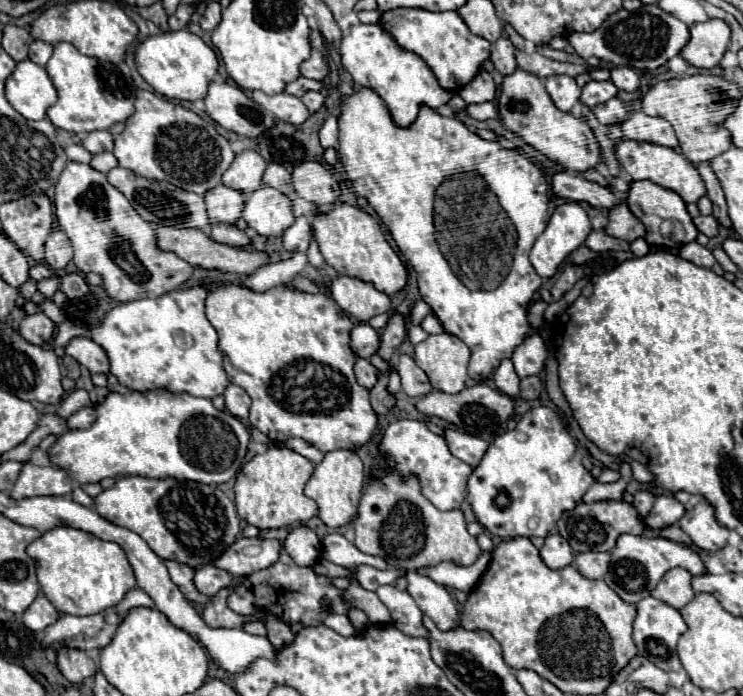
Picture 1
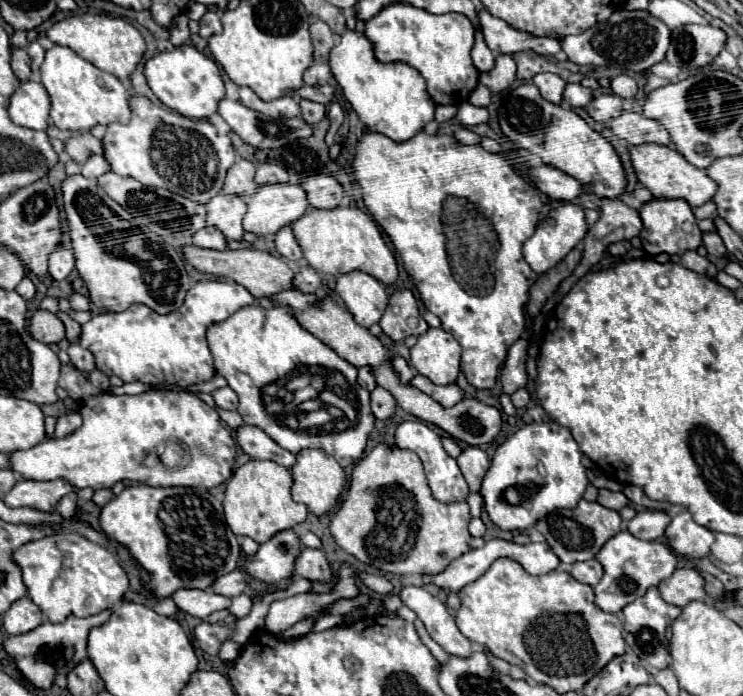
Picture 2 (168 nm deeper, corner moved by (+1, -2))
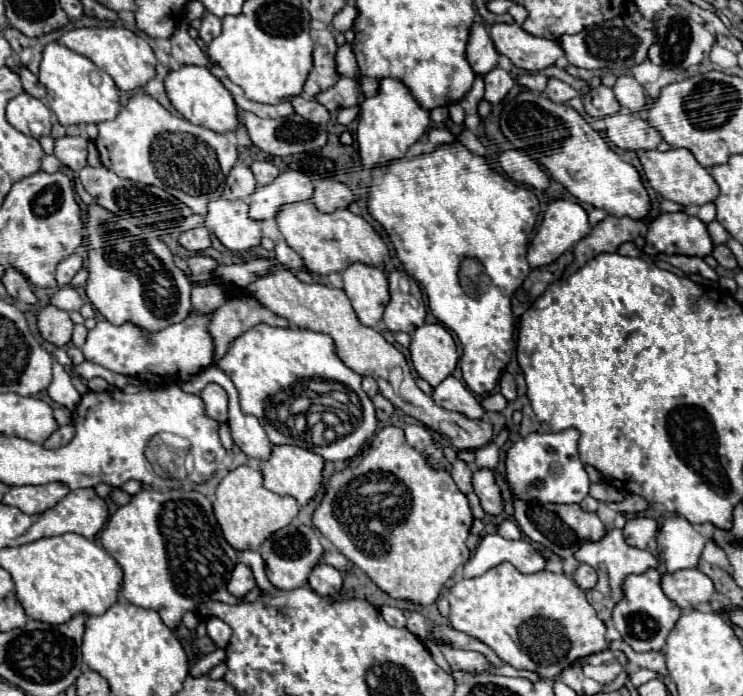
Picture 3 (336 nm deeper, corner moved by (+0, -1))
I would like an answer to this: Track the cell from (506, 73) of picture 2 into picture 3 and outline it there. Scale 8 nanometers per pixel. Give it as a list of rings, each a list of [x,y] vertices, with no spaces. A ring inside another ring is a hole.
[[[496,67],[496,69],[492,69],[492,71],[484,77],[484,83],[486,83],[484,99],[494,105],[494,103],[500,103],[500,101],[504,99],[504,95],[514,87],[516,81],[514,81],[514,77],[512,77],[508,71]]]

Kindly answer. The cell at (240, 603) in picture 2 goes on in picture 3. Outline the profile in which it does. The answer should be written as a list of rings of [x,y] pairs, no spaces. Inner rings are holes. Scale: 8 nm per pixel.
[[[216,617],[208,619],[206,625],[208,625],[208,635],[212,637],[212,641],[218,647],[226,647],[228,641],[230,641],[230,637],[232,637],[232,627],[228,623],[224,623],[222,619],[216,619]]]

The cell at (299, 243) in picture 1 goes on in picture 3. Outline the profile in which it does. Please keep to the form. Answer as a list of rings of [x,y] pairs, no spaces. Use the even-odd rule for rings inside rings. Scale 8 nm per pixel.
[[[278,239],[278,241],[276,241],[274,253],[276,253],[276,261],[278,261],[282,267],[286,267],[286,269],[298,271],[298,269],[304,267],[300,255],[298,255],[292,247],[288,247],[288,243],[286,243],[284,239]]]

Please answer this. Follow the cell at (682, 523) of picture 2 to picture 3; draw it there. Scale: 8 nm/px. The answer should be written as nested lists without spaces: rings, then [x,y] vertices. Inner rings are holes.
[[[674,515],[662,523],[656,541],[658,541],[660,559],[664,561],[666,571],[674,573],[678,569],[696,567],[708,539],[700,535],[688,523],[688,519]]]

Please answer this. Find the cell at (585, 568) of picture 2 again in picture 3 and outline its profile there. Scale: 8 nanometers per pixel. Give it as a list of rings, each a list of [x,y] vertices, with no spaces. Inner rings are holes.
[[[580,565],[576,571],[574,571],[574,581],[582,587],[582,589],[592,589],[596,585],[596,571],[590,567],[590,565]]]

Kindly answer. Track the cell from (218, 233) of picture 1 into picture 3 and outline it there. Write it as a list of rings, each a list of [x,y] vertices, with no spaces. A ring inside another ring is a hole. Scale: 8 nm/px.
[[[196,227],[190,231],[184,231],[178,237],[180,245],[186,247],[188,251],[204,251],[208,247],[212,247],[212,239],[210,239],[210,231],[206,227]]]

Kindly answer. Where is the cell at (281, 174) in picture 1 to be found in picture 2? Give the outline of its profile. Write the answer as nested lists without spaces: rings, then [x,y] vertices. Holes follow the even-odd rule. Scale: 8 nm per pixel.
[[[263,162],[259,164],[257,172],[255,172],[255,182],[257,184],[277,184],[277,182],[289,182],[289,176],[287,172],[277,166],[277,164],[271,164],[271,162]]]

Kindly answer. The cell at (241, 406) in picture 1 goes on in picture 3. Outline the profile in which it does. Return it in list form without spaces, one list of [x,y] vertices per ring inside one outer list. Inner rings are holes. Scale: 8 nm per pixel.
[[[210,383],[204,387],[200,397],[206,403],[208,417],[216,419],[218,423],[226,423],[226,419],[228,419],[228,395],[226,395],[226,391],[220,385]]]

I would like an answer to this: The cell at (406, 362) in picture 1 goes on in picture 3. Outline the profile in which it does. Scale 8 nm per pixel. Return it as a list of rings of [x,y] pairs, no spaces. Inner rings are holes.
[[[452,375],[432,389],[432,399],[436,405],[450,411],[460,411],[470,419],[480,419],[484,415],[484,409],[480,407],[472,391]]]

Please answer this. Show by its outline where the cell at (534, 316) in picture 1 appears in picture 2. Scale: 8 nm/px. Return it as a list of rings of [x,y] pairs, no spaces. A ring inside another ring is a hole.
[[[517,340],[509,348],[509,356],[505,360],[503,372],[501,372],[501,386],[505,394],[513,394],[519,388],[527,384],[527,370],[525,370],[525,360],[527,360],[527,342]]]

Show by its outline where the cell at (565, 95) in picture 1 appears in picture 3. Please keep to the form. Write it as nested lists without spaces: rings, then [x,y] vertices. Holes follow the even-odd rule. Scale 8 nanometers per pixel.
[[[524,73],[524,75],[520,75],[516,81],[518,81],[520,85],[524,85],[524,87],[528,87],[528,89],[534,91],[534,93],[544,93],[546,83],[548,83],[548,77],[542,75],[542,73]]]

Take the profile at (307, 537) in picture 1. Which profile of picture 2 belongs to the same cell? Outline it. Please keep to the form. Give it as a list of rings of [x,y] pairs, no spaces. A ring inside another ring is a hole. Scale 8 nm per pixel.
[[[305,548],[301,552],[301,556],[297,558],[295,574],[309,578],[311,582],[331,582],[333,580],[333,572],[331,572],[331,566],[325,554],[313,548]]]

